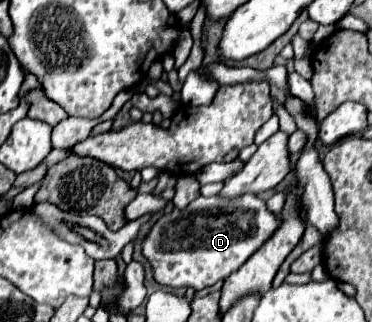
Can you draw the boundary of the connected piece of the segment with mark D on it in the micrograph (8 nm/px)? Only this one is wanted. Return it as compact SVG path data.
M254 194L238 198L198 196L186 208L164 212L146 238L142 254L152 268L154 282L170 288L204 290L238 270L278 228L278 218L266 208L266 202Z

